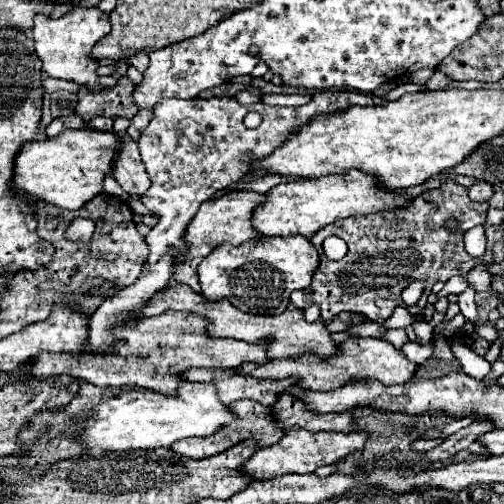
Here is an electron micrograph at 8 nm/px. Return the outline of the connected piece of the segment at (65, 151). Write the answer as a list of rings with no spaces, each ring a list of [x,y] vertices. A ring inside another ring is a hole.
[[[68,129],[52,139],[24,143],[14,159],[14,175],[10,181],[12,191],[24,193],[28,199],[46,201],[60,209],[80,209],[86,201],[102,193],[102,179],[110,173],[116,151],[118,137],[114,137],[114,131],[104,133],[94,129]]]

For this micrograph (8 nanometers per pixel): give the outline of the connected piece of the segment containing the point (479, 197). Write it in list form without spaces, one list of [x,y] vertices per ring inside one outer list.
[[[478,181],[476,185],[472,185],[468,189],[468,195],[472,201],[488,201],[492,197],[492,185],[490,183],[484,183],[484,181]]]

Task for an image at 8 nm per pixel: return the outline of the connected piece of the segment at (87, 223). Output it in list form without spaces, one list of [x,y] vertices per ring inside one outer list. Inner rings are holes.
[[[78,217],[78,219],[74,219],[74,221],[66,227],[64,237],[66,237],[66,239],[70,239],[70,241],[76,241],[76,243],[90,245],[92,235],[94,235],[94,229],[96,229],[94,221],[84,219],[84,217]]]

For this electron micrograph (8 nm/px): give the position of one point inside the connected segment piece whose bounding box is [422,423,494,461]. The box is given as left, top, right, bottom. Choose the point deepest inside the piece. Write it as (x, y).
(461, 440)

